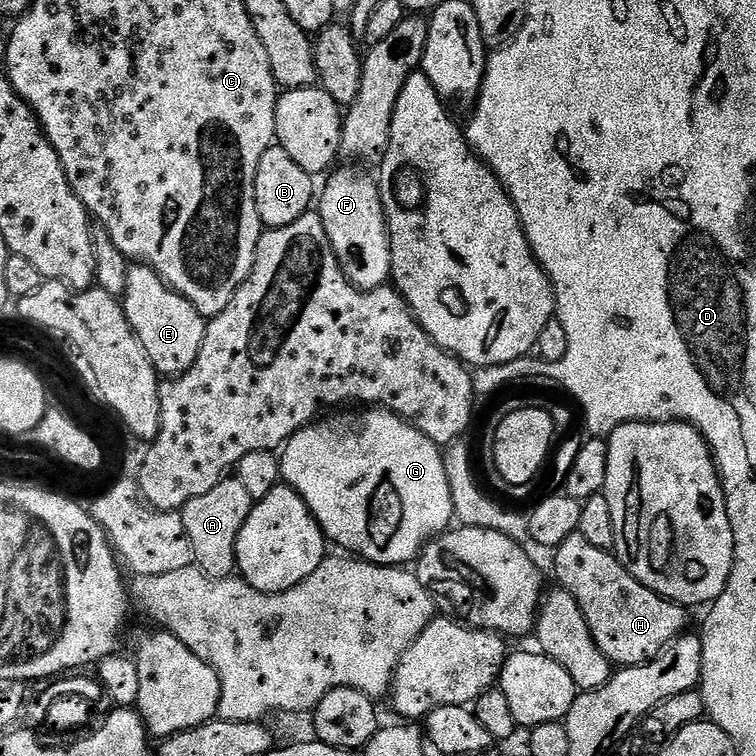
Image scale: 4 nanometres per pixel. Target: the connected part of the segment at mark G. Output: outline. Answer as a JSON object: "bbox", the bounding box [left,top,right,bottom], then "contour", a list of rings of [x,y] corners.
{"bbox":[279,406,454,565],"contour":[[[372,406],[367,410],[352,410],[349,412],[352,412],[349,416],[332,416],[329,420],[324,420],[325,418],[317,419],[315,422],[307,424],[302,430],[295,432],[288,439],[279,453],[280,474],[283,483],[287,487],[293,488],[304,499],[325,537],[331,543],[333,540],[340,547],[337,549],[343,550],[353,557],[369,560],[372,564],[411,565],[419,557],[425,544],[441,535],[454,520],[454,502],[451,501],[450,482],[447,481],[446,466],[444,465],[445,453],[442,451],[441,445],[436,444],[430,438],[426,438],[426,434],[422,434],[422,430],[418,430],[407,420],[403,420],[401,416],[395,416],[393,412],[387,412],[384,408]]]}

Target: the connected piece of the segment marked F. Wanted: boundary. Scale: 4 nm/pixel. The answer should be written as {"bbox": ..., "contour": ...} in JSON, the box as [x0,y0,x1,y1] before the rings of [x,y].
{"bbox":[318,167,392,292],"contour":[[[337,167],[327,177],[329,180],[325,182],[324,188],[322,184],[318,192],[318,211],[322,218],[322,226],[326,226],[326,238],[330,238],[344,277],[355,288],[369,292],[375,288],[385,287],[392,278],[392,251],[388,237],[388,223],[377,177],[367,176],[360,169],[363,167],[348,167],[352,168]]]}

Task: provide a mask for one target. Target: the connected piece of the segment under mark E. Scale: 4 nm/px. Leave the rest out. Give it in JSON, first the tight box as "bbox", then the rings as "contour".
{"bbox":[122,263,208,378],"contour":[[[142,263],[129,267],[122,303],[138,342],[142,342],[161,377],[175,378],[194,366],[194,358],[198,358],[198,350],[202,350],[202,338],[208,329],[206,317],[177,294],[154,269]]]}

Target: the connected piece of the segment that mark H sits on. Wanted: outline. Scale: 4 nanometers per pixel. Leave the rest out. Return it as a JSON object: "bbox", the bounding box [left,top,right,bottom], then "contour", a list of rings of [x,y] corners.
{"bbox":[555,534,689,666],"contour":[[[579,534],[566,538],[555,549],[556,576],[559,587],[565,588],[578,602],[598,650],[616,666],[646,664],[655,660],[673,640],[685,635],[689,609],[675,604],[654,590],[642,586],[612,552],[603,552]]]}

